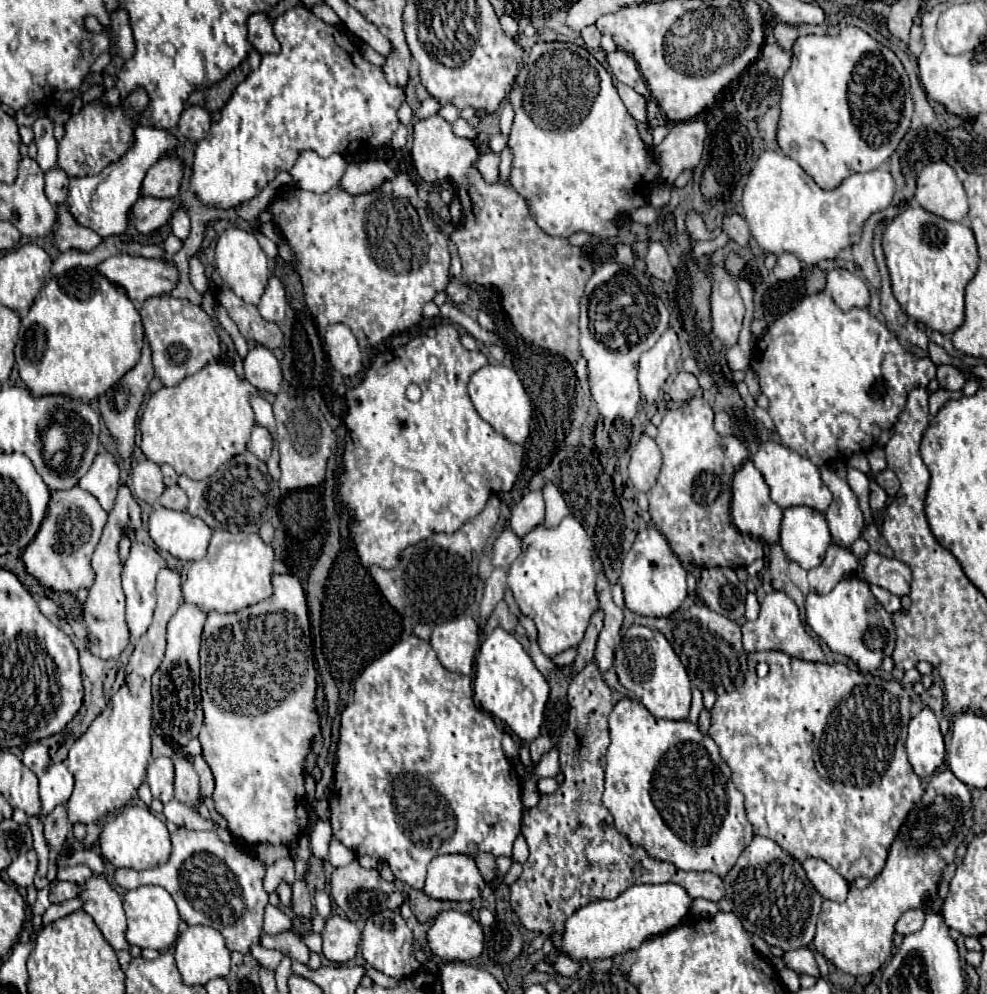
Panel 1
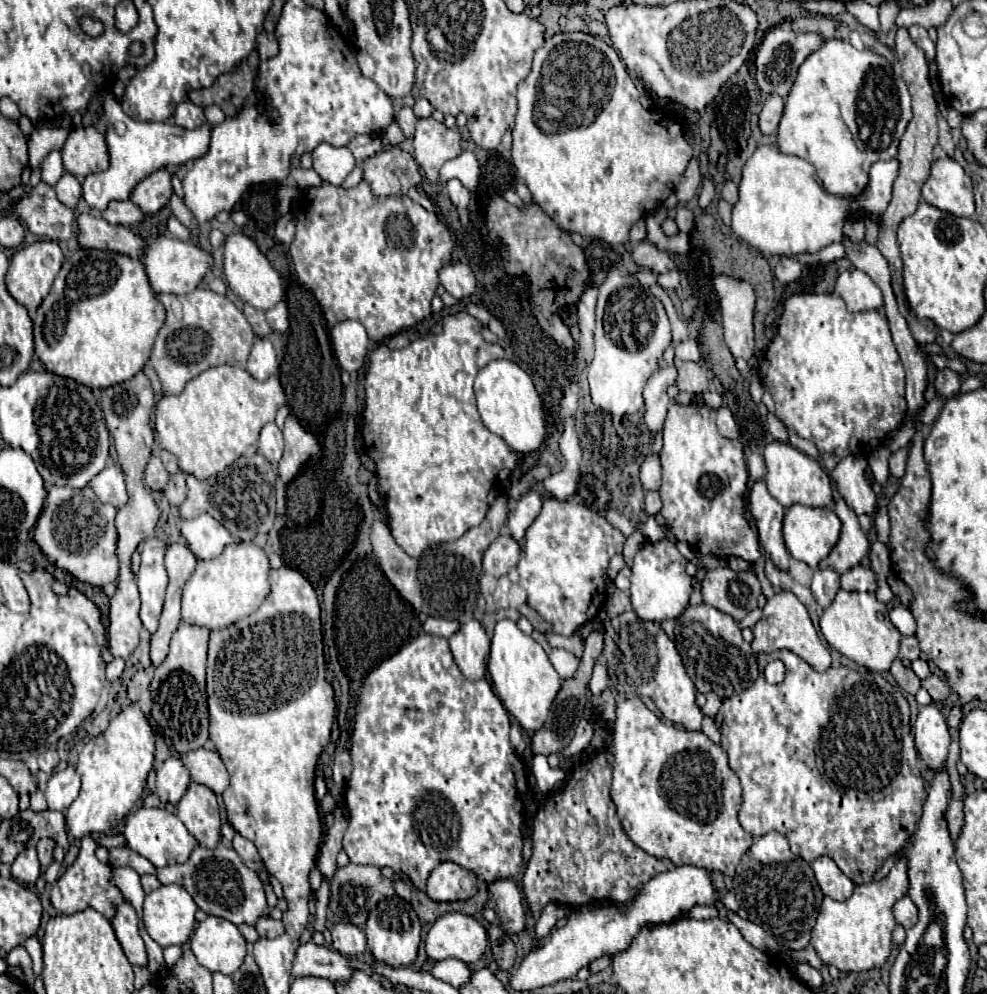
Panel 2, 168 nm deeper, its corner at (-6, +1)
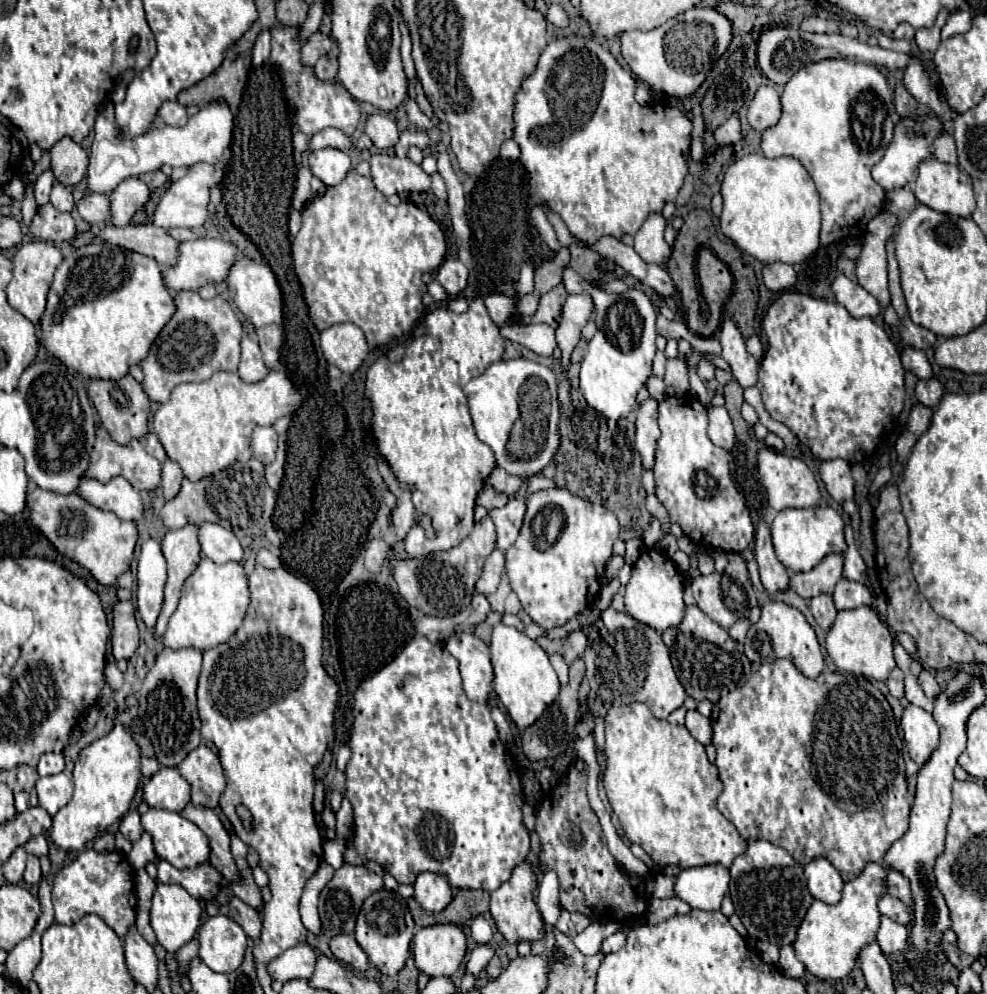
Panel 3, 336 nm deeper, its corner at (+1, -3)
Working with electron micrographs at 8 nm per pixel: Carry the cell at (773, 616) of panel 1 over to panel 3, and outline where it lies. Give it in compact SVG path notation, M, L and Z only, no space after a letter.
M777 601L763 605L761 619L755 625L751 625L747 639L745 639L745 655L749 661L757 661L757 663L771 663L781 657L791 659L793 665L805 677L811 677L811 679L815 679L825 667L821 645L815 637L813 627L803 617L803 613L785 603L777 603Z

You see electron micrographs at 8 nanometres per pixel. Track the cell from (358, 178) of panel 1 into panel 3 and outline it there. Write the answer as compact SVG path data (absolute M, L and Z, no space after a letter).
M377 153L371 157L371 177L375 187L385 195L393 193L425 193L431 189L431 177L421 169L421 165L411 159L391 157L387 153Z

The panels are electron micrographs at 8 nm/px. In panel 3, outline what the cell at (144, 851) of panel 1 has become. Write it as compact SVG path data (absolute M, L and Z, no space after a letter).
M149 809L145 815L141 815L141 825L145 831L151 833L155 853L159 859L169 861L177 869L185 869L185 867L193 869L193 867L199 867L201 863L207 863L209 853L211 853L209 837L195 823L185 819L183 815L165 811L165 809Z

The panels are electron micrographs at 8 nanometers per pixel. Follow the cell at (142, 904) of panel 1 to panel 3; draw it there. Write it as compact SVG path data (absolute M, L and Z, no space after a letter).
M163 883L157 885L151 905L151 927L157 935L157 941L165 947L165 951L175 953L179 947L189 943L201 925L201 915L203 915L201 903L195 897L191 897L183 887Z

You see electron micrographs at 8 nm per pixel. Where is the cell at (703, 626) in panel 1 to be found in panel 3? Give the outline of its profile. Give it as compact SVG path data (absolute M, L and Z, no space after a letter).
M697 605L685 609L685 617L677 627L671 627L663 633L663 641L671 651L673 667L677 671L677 679L685 687L687 695L701 701L705 699L705 691L709 687L725 685L729 691L741 687L749 673L751 665L749 659L737 649L737 643L729 637L729 633L719 627L709 615L705 615Z

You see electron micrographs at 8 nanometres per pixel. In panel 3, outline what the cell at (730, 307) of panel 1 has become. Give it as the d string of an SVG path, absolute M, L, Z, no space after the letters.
M725 317L721 331L719 331L719 341L723 345L723 353L721 357L729 363L737 383L745 389L745 387L753 387L757 383L757 369L759 365L755 365L753 355L747 353L745 349L745 339L739 333L739 329L735 327L735 323Z

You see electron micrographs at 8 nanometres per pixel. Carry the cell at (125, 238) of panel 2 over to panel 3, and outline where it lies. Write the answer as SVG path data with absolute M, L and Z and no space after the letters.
M107 223L99 231L99 237L107 243L153 257L165 269L173 267L173 263L177 261L179 241L175 237L171 237L167 233L167 229L155 227L151 223L127 225L127 227L113 227Z

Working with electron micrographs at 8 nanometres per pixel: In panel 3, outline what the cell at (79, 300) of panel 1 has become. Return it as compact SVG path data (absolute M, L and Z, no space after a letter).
M101 243L101 245L87 245L87 247L81 247L81 249L75 249L71 251L69 257L63 259L61 267L57 269L55 273L55 279L53 279L53 285L49 289L49 297L47 297L47 309L45 309L45 315L41 319L41 331L43 331L43 345L45 349L57 357L61 363L65 363L67 367L73 367L75 371L79 371L81 375L89 377L89 379L111 379L111 381L117 381L121 379L123 375L127 375L129 367L135 365L135 363L141 363L149 351L149 347L153 345L155 337L161 333L161 329L165 327L165 323L173 317L173 311L175 311L175 303L173 303L173 295L171 291L165 287L163 283L163 269L161 265L153 259L153 257L147 257L147 255L141 255L141 253L135 253L135 251L129 251L129 249L123 249L123 247L117 247L117 245L111 245L111 243Z

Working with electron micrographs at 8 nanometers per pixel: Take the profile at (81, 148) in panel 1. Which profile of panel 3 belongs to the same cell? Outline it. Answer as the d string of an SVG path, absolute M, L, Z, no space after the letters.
M63 137L59 139L51 151L49 151L49 159L51 159L51 171L55 175L55 179L63 185L77 185L85 173L87 173L87 165L89 165L89 157L85 153L85 149L81 149L81 145L77 145L73 139Z

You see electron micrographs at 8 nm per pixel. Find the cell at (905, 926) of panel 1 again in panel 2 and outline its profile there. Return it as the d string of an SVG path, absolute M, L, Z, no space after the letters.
M902 897L900 901L894 903L892 911L894 911L896 921L898 921L904 929L908 929L908 927L912 927L912 923L916 923L916 905L912 903L912 899Z

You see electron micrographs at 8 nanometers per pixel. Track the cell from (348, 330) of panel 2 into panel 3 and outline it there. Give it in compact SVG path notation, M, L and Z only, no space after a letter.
M339 323L339 325L333 325L325 331L321 331L321 348L327 363L339 367L343 373L355 373L369 353L365 335L355 323Z

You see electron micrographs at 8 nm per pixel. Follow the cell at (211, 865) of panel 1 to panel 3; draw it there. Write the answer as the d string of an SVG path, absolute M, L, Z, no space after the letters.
M159 859L157 879L161 883L181 885L195 899L213 899L221 889L221 873L211 863L203 863L195 869L177 869L165 859Z

